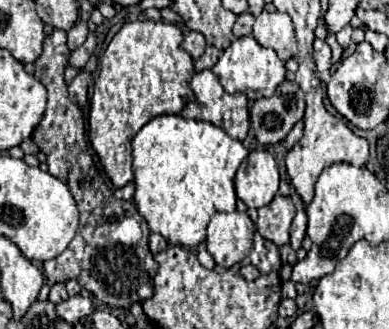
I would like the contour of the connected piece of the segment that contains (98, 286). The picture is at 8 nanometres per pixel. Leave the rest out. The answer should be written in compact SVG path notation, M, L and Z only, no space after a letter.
M53 30L49 36L45 36L43 52L35 60L35 74L33 74L47 88L47 112L43 120L37 124L37 128L33 130L31 138L39 146L39 150L47 156L49 172L69 186L81 214L79 230L75 238L69 242L63 254L43 262L43 272L49 286L53 286L55 282L67 282L75 278L99 302L111 308L129 310L131 304L151 298L157 264L153 262L151 254L149 254L149 264L143 264L141 256L135 252L137 244L123 244L111 236L111 232L119 226L119 222L127 214L135 216L135 210L129 210L127 202L113 196L113 192L101 178L93 162L93 156L89 154L83 114L79 106L69 100L67 84L63 80L63 72L69 64L69 56L71 50L67 48L67 32Z

